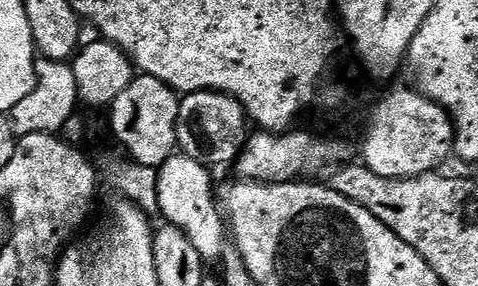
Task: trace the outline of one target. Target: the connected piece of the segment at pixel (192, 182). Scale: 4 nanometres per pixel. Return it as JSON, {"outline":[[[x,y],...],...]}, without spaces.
{"outline":[[[181,152],[175,153],[158,172],[158,214],[169,225],[180,228],[188,240],[192,240],[192,248],[200,252],[203,263],[210,264],[223,257],[225,242],[228,242],[228,228],[220,211],[216,197],[215,183],[210,183],[211,171],[205,165],[192,160]]]}

